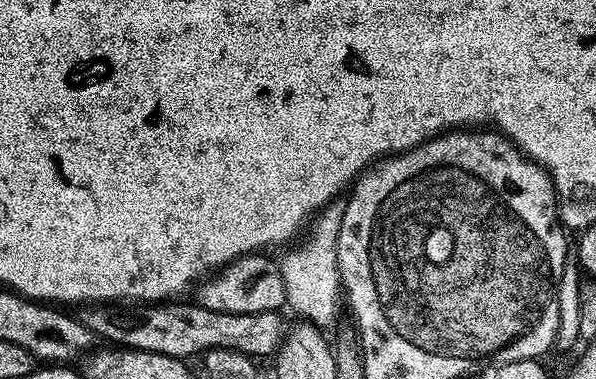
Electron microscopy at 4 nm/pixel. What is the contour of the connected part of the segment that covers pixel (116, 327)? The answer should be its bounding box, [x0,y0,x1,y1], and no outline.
[81,300,285,360]

